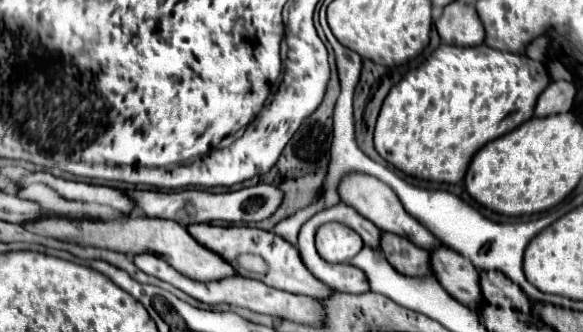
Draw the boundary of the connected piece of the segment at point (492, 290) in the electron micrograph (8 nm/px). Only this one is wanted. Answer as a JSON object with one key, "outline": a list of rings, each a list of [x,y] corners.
{"outline":[[[482,271],[480,273],[480,291],[484,301],[508,307],[516,311],[530,311],[530,301],[522,293],[522,289],[512,283],[508,277],[504,277],[500,271]]]}

